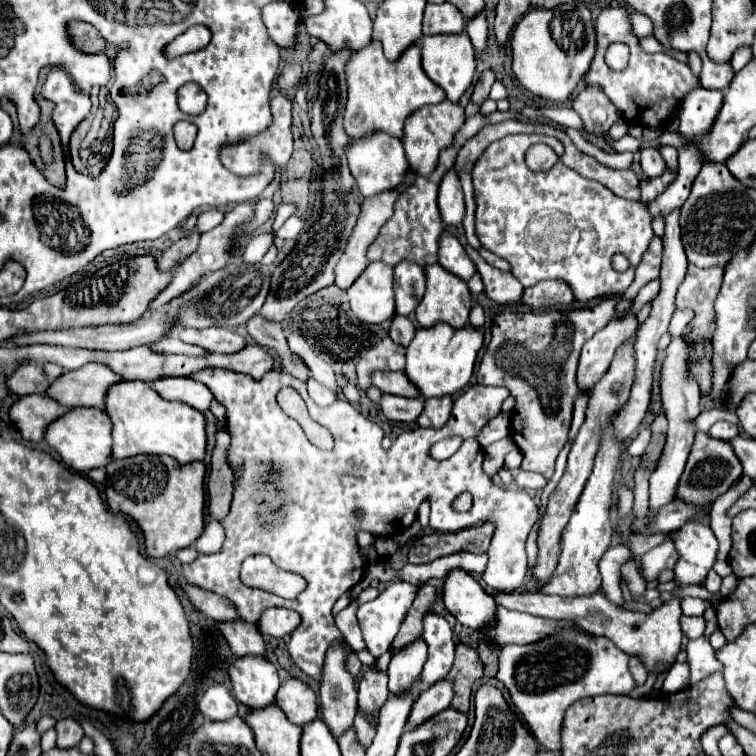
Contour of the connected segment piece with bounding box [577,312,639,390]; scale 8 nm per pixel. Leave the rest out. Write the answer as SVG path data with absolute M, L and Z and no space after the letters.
M625 312L623 316L609 320L605 328L595 332L595 336L587 340L577 368L579 388L589 390L597 384L597 380L609 368L615 350L637 330L637 326L637 316L633 312Z

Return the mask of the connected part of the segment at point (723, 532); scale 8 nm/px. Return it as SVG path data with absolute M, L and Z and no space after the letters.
M741 476L723 496L719 496L711 508L711 530L715 532L717 540L719 540L719 552L717 552L717 560L727 560L727 554L731 550L731 518L727 518L727 510L729 506L741 496L745 494L745 490L749 490L749 486L753 484L751 478Z

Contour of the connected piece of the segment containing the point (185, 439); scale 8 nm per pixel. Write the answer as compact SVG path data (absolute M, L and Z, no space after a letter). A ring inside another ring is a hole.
M121 380L107 390L105 412L113 422L113 460L137 456L137 454L165 454L181 464L205 458L205 418L195 408L177 402L163 400L149 382Z

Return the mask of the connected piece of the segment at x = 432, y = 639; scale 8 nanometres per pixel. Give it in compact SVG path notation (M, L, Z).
M437 614L425 616L423 640L429 654L421 672L421 690L427 690L449 674L455 660L455 642L451 626Z

